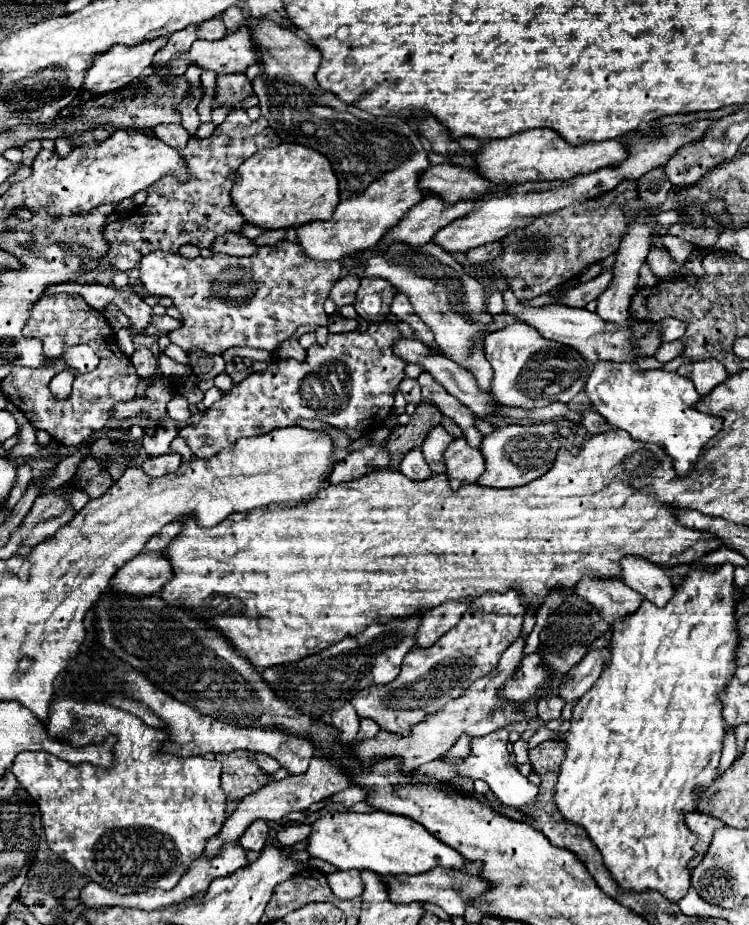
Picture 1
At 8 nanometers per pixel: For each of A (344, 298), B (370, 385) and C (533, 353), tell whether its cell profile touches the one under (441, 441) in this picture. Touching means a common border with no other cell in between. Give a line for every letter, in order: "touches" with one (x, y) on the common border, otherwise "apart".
A: apart
B: apart
C: apart

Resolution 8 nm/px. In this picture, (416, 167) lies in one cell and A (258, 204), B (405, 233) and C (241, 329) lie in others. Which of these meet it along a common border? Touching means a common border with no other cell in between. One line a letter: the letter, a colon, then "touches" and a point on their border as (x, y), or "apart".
A: touches (332, 171)
B: touches (402, 218)
C: touches (311, 257)

